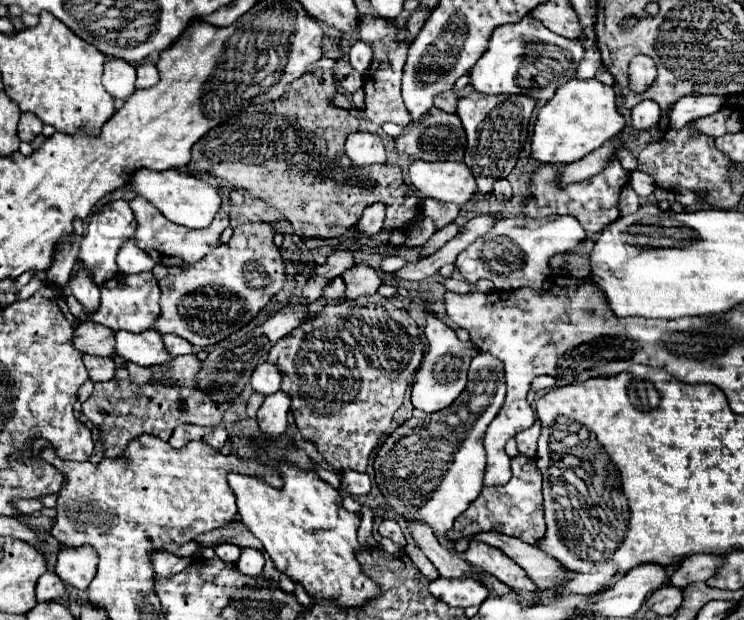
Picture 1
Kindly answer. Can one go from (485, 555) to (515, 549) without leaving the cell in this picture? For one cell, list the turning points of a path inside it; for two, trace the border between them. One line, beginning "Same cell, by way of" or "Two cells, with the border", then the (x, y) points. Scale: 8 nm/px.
Two cells, with the border (461, 554), (467, 550), (473, 540), (490, 544), (504, 552), (513, 562), (521, 566), (527, 573), (527, 576), (535, 583), (538, 591)

